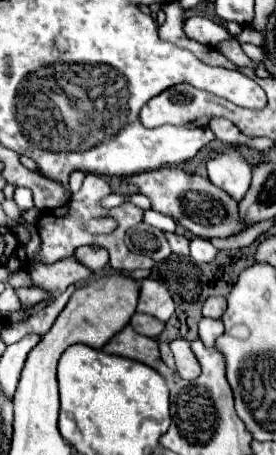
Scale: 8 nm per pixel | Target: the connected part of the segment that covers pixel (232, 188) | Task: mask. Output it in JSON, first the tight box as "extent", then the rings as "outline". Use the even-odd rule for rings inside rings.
{"extent":[206,146,252,200],"outline":[[[230,146],[228,150],[216,154],[216,158],[208,160],[206,168],[208,168],[208,178],[212,184],[226,190],[234,200],[244,198],[250,184],[252,166],[238,152],[236,146]]]}

